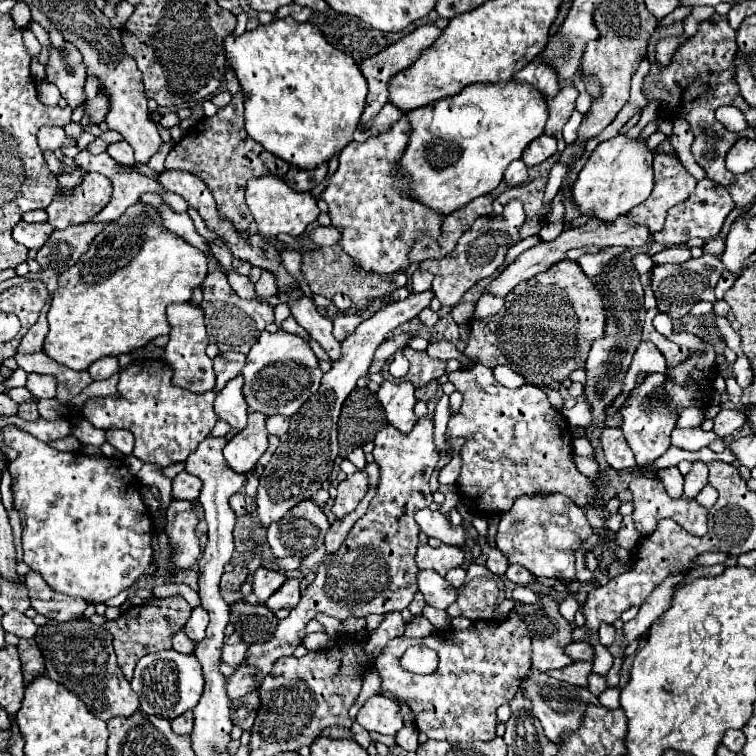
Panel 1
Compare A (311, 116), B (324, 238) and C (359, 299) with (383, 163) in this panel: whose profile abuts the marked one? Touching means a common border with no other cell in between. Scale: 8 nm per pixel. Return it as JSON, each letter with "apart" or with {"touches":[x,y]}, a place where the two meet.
{"A":{"touches":[346,147]},"B":{"touches":[336,231]},"C":{"touches":[384,273]}}

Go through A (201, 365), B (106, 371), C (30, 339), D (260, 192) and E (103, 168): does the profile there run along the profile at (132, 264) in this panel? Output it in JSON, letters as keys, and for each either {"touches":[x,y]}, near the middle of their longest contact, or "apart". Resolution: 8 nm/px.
{"A":{"touches":[166,314]},"B":{"touches":[100,358]},"C":{"touches":[48,330]},"D":"apart","E":{"touches":[123,213]}}

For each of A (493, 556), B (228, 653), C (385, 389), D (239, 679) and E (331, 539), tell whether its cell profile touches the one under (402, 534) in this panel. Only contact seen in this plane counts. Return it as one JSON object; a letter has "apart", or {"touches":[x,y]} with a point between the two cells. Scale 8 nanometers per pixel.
{"A":"apart","B":{"touches":[245,653]},"C":{"touches":[400,430]},"D":{"touches":[252,674]},"E":{"touches":[353,524]}}

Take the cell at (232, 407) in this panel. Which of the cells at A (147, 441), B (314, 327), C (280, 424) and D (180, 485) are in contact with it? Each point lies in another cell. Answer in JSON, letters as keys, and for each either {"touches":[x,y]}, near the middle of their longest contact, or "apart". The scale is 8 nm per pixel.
{"A":{"touches":[213,407]},"B":"apart","C":"apart","D":"apart"}

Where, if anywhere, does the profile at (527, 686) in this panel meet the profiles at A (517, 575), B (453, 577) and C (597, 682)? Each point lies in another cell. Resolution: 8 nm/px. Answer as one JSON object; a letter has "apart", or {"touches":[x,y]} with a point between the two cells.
{"A":"apart","B":"apart","C":{"touches":[591,692]}}

